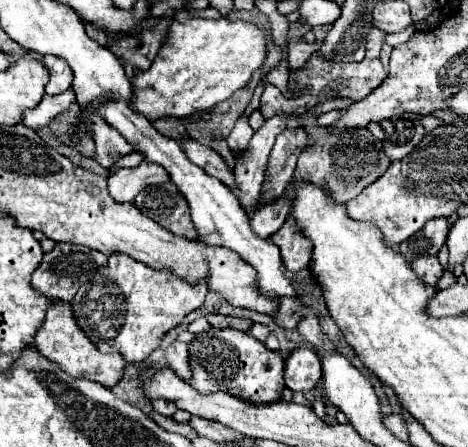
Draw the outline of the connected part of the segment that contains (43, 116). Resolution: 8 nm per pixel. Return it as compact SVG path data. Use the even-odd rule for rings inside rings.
M66 90L62 94L56 96L44 96L42 102L32 108L32 110L24 110L22 114L22 124L32 128L32 130L40 130L42 126L48 126L62 110L66 110L72 102L76 100L74 90Z

